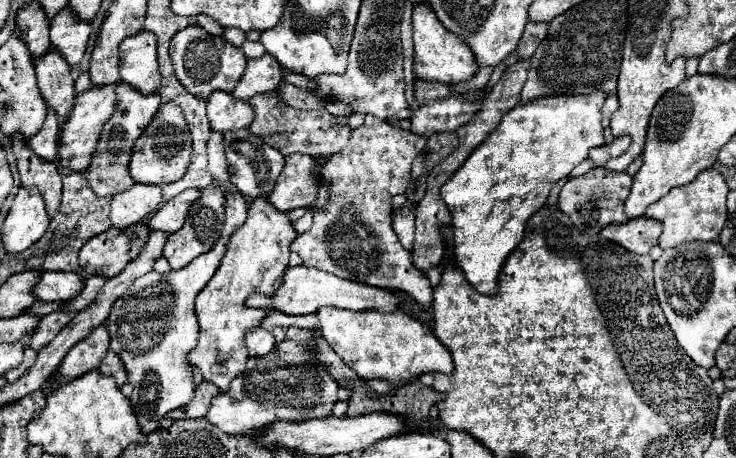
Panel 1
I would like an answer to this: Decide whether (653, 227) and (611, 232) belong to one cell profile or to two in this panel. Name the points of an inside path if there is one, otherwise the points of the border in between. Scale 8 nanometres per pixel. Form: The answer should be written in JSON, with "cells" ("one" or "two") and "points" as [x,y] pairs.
{"cells":"one","points":[[636,228]]}

